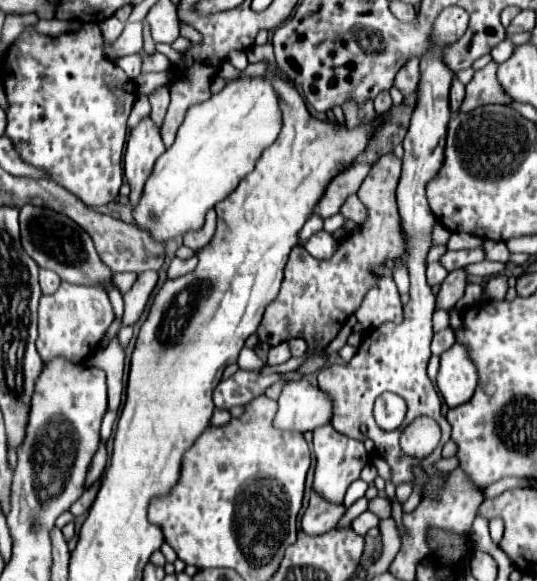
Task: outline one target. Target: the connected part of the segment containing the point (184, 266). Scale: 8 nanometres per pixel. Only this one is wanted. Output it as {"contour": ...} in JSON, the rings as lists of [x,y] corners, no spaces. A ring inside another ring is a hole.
{"contour":[[[194,255],[194,257],[190,257],[190,259],[186,259],[186,261],[182,261],[182,259],[178,259],[178,257],[174,257],[174,259],[172,259],[172,263],[170,263],[170,267],[168,267],[168,277],[172,279],[172,277],[186,275],[186,273],[190,273],[190,271],[196,267],[196,263],[198,263],[198,257],[196,257],[196,255]]]}

